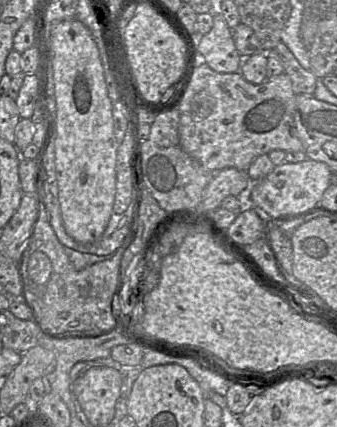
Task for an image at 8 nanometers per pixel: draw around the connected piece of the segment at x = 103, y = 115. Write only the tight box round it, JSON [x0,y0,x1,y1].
[48,21,119,244]

